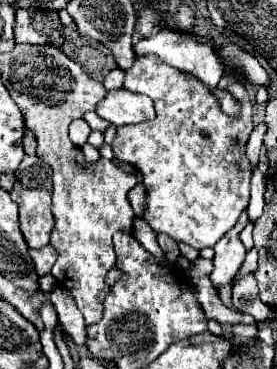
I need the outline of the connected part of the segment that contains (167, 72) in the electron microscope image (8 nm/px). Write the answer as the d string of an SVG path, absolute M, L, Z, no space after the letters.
M137 57L133 67L125 71L125 89L133 93L143 93L153 99L157 117L153 121L123 125L117 127L117 137L113 141L115 159L133 163L143 173L143 185L149 191L145 221L153 227L155 233L165 233L175 241L183 241L193 249L201 251L205 247L213 247L221 235L225 235L241 211L249 203L249 179L251 179L251 163L245 157L245 143L253 129L254 103L251 103L247 89L239 81L221 79L221 87L231 91L235 99L241 101L243 109L239 117L229 117L221 111L217 97L195 77L179 73L177 69L161 63L157 57Z

